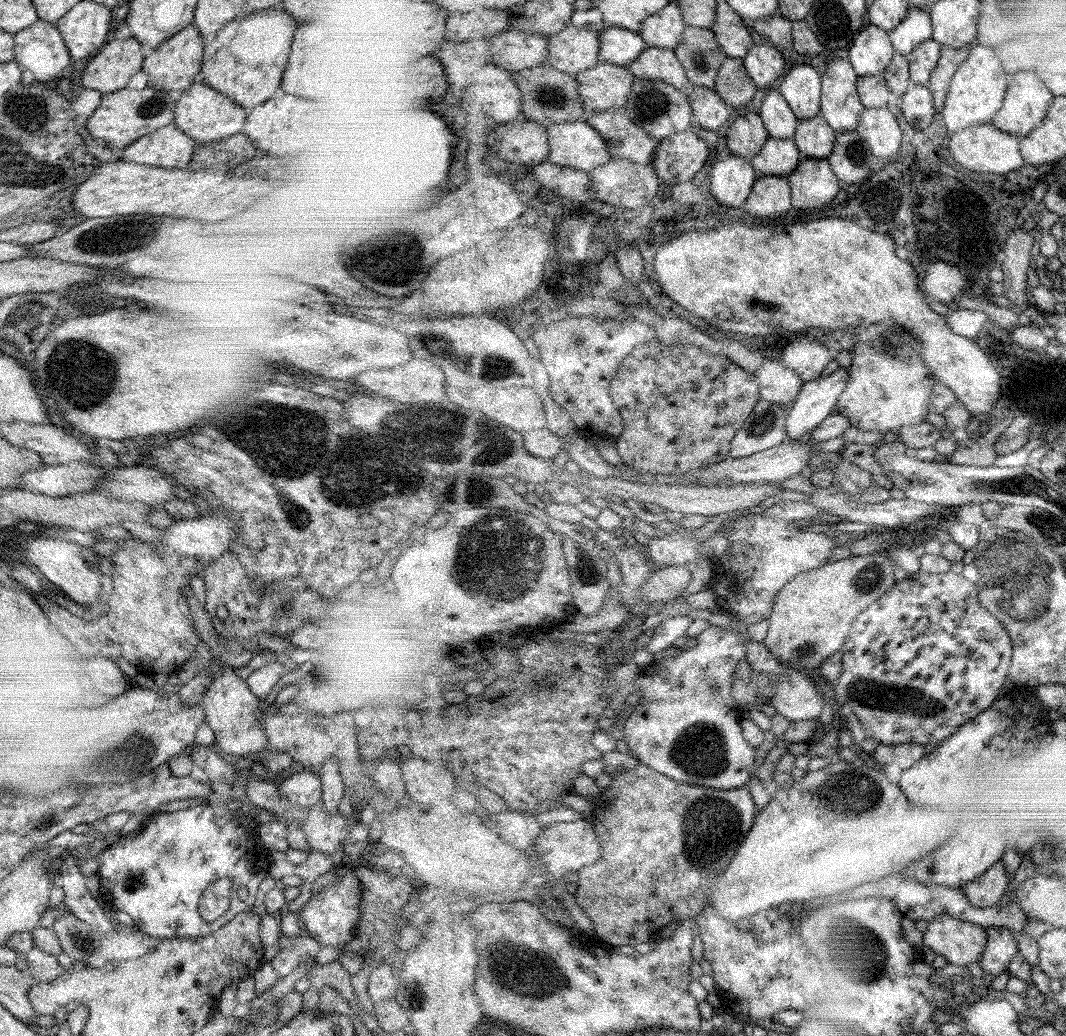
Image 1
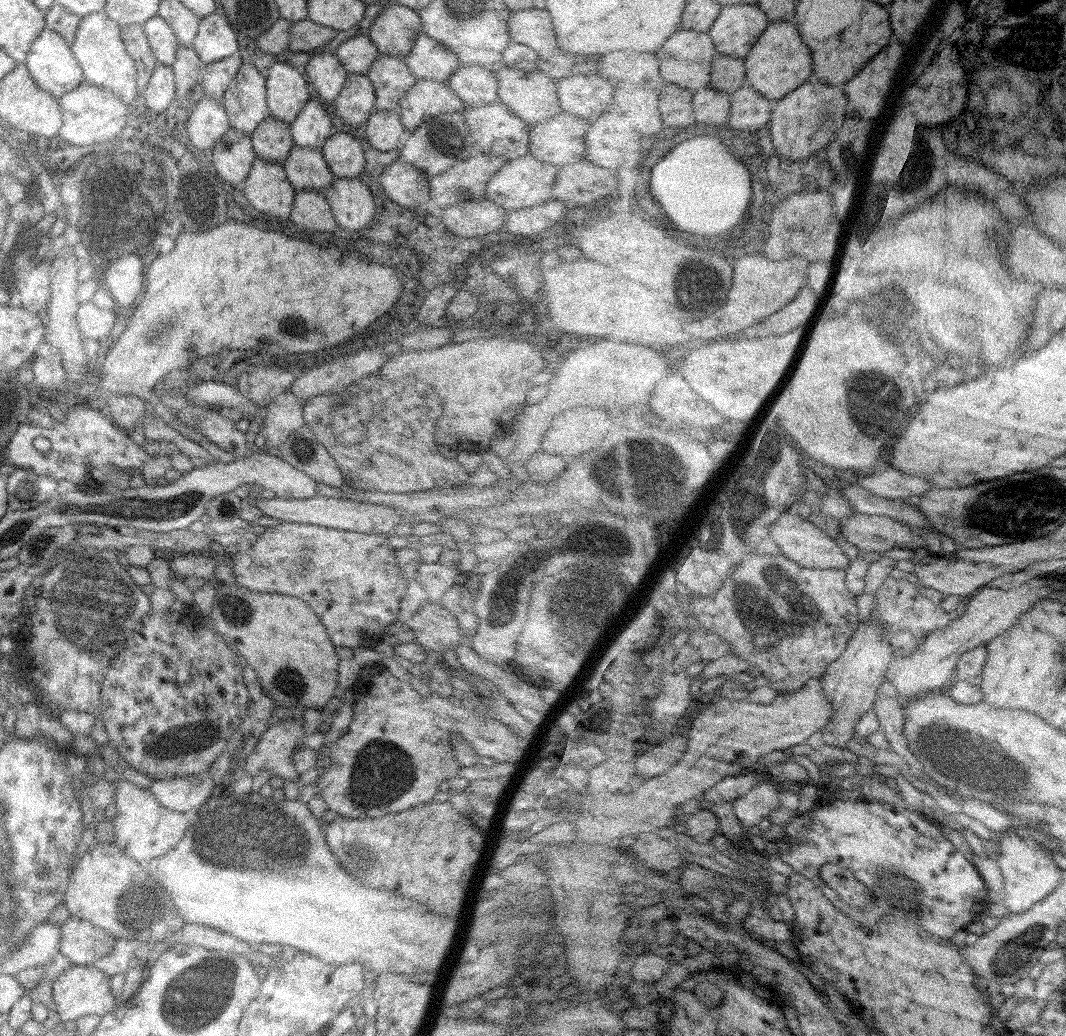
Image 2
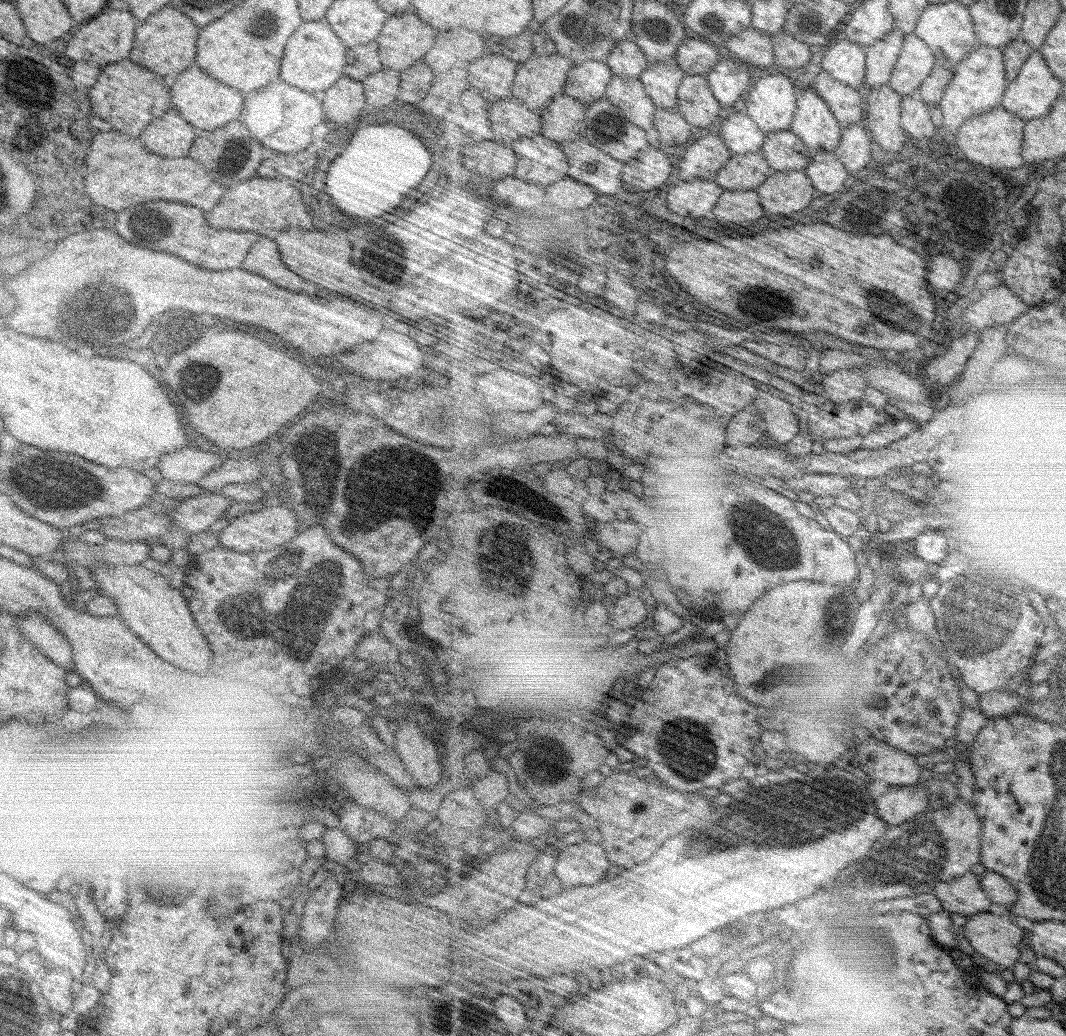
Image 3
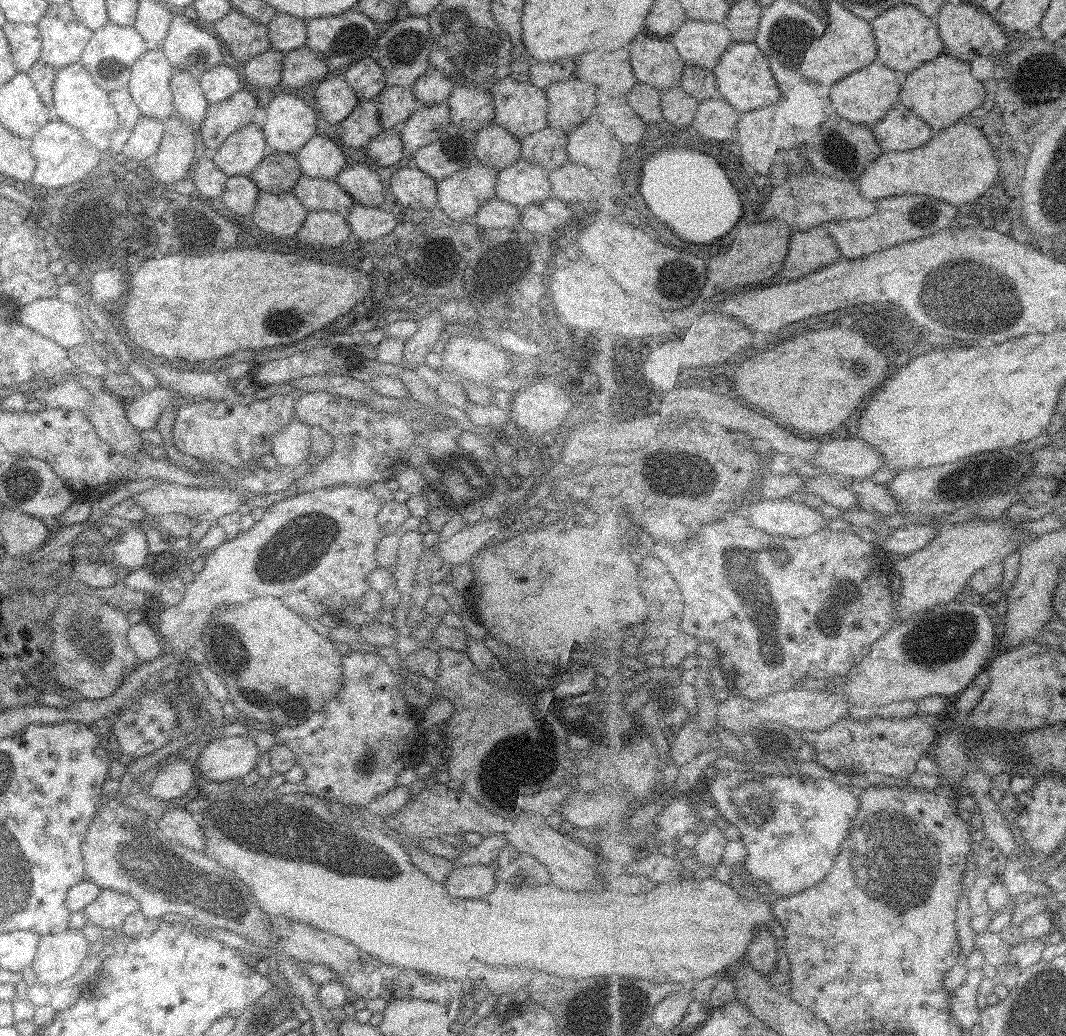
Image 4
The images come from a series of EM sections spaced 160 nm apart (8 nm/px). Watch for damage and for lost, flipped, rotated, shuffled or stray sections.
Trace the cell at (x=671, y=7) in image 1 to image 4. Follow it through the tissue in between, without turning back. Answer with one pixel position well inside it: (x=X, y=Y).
(x=433, y=87)

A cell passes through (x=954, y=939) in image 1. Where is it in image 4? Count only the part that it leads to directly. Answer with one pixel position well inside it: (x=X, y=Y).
(x=58, y=957)

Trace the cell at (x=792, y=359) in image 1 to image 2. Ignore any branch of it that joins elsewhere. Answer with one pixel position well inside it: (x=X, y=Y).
(x=262, y=385)

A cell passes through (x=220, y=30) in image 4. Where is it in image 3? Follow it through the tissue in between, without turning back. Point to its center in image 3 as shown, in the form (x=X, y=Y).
(x=814, y=21)

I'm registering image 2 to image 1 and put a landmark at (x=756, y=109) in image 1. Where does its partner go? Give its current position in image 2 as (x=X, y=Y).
(x=332, y=114)

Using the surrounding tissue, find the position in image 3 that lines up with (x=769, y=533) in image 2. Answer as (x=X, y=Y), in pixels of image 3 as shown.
(x=285, y=523)

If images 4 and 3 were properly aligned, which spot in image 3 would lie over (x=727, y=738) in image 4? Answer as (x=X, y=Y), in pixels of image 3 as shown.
(x=343, y=751)

